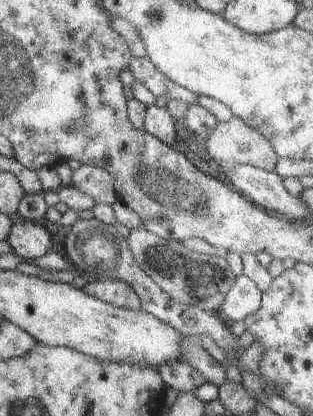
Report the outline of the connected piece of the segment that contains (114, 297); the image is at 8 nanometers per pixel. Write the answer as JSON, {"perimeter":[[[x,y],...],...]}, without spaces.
{"perimeter":[[[116,278],[91,279],[82,291],[119,308],[142,309],[139,295],[134,288],[128,282]]]}

